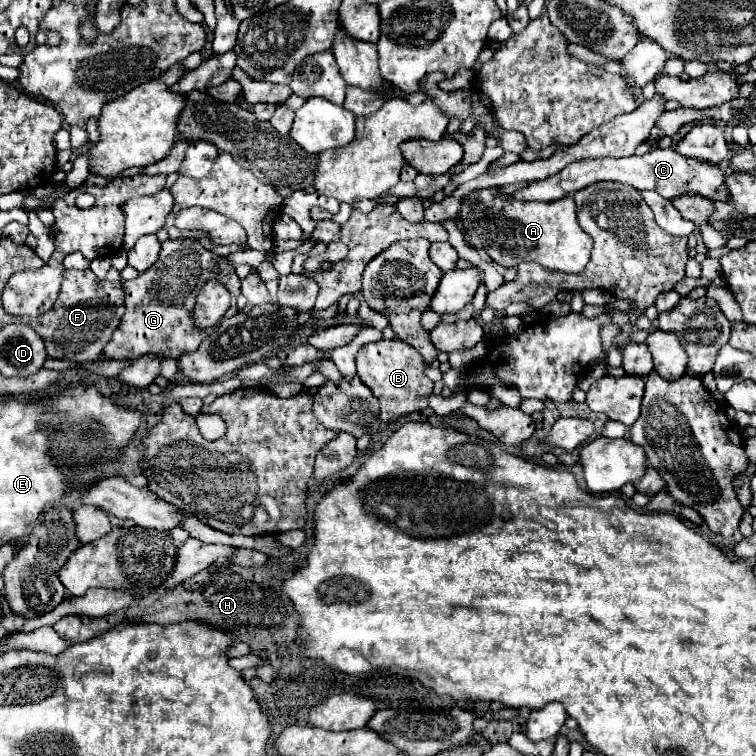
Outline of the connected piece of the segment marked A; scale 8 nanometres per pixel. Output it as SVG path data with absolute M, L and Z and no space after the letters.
M482 189L464 199L458 219L466 229L466 241L476 249L484 249L490 261L502 267L534 261L548 271L578 275L590 261L592 237L582 231L570 195L550 203L526 203L510 195L498 195L492 189Z

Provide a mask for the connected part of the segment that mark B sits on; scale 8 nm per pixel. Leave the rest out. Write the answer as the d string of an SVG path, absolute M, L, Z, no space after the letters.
M380 339L376 343L366 343L356 355L358 377L372 391L372 395L380 401L380 421L390 423L402 415L412 411L422 411L428 407L428 399L432 395L434 383L424 375L424 359L420 353L400 341L400 339Z

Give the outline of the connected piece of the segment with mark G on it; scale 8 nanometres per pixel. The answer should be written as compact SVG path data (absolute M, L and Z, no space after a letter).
M194 237L166 239L158 261L140 273L138 279L124 281L126 313L112 339L106 343L104 355L108 359L136 359L154 353L178 359L182 353L196 351L208 335L206 331L194 329L190 311L196 305L198 291L208 279L218 279L234 299L240 295L240 277L226 257L216 257Z

